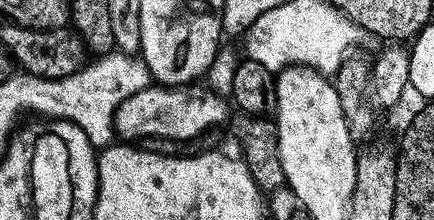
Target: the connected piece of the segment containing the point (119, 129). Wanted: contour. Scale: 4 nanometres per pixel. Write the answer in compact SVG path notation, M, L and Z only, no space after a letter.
M150 85L134 97L128 97L118 105L116 110L115 134L120 135L124 141L140 141L136 139L196 139L203 131L216 127L219 123L227 124L230 119L230 103L227 98L214 93L206 85L185 85L183 87L166 87L163 85Z

